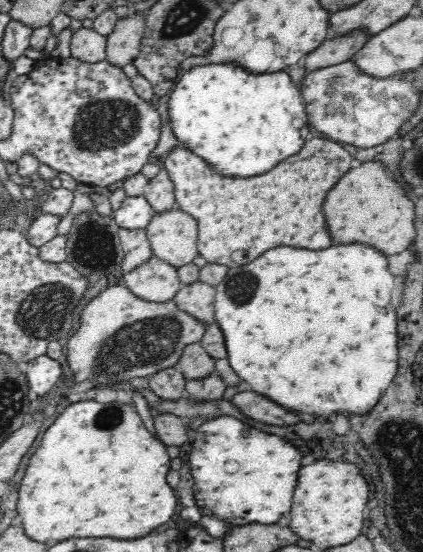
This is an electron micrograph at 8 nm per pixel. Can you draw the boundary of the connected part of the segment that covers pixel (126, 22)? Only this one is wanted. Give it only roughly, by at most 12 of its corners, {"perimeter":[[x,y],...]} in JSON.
{"perimeter":[[145,18],[118,19],[106,61],[120,69],[139,55]]}

